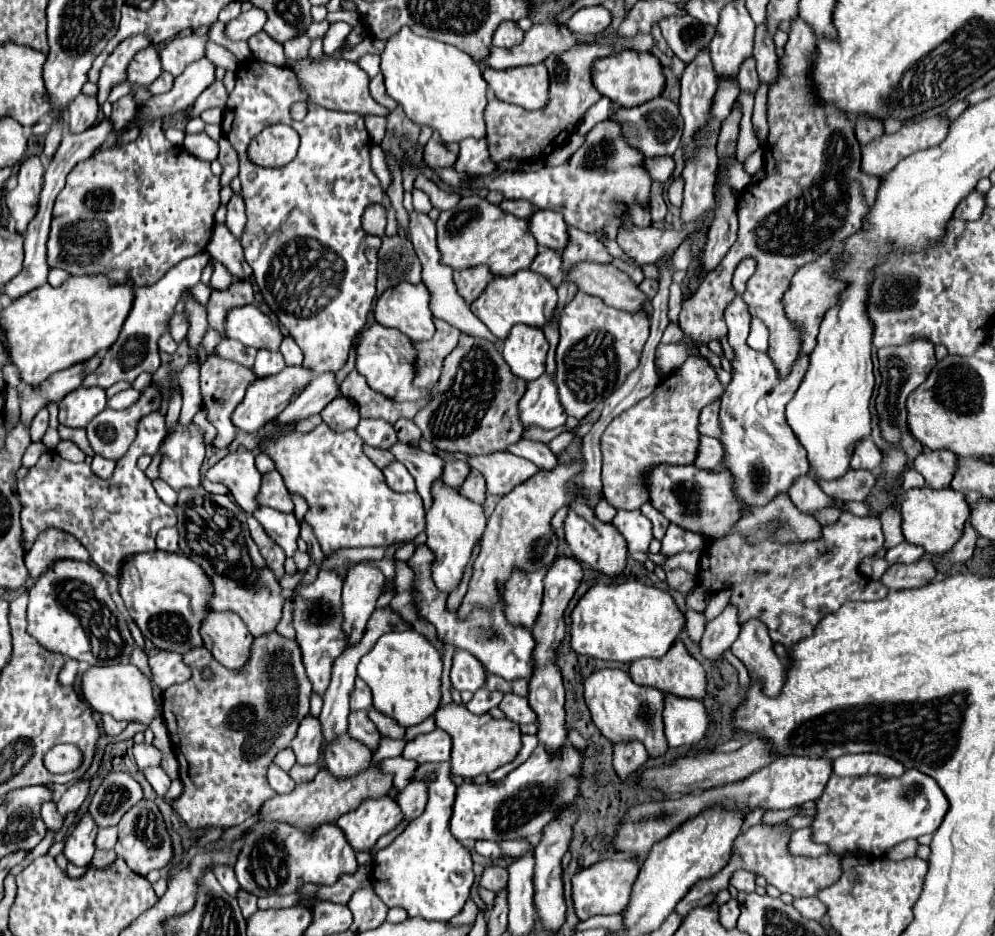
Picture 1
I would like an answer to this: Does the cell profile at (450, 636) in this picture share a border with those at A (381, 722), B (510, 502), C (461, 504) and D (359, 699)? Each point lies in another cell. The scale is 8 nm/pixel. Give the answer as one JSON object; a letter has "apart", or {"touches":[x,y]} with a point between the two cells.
{"A":"apart","B":{"touches":[473,610]},"C":{"touches":[430,571]},"D":"apart"}

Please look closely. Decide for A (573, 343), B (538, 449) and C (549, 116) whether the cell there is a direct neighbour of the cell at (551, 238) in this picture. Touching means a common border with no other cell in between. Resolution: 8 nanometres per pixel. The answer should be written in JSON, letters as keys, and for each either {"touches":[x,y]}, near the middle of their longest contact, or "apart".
{"A":"apart","B":"apart","C":"apart"}

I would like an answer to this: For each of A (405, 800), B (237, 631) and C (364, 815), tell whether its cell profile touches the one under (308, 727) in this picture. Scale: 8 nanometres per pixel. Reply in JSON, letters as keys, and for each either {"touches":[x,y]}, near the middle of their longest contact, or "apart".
{"A":"apart","B":"apart","C":"apart"}

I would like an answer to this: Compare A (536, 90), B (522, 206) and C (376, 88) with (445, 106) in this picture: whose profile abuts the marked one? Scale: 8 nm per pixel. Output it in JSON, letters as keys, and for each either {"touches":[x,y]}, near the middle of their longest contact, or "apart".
{"A":{"touches":[485,80]},"B":"apart","C":{"touches":[386,90]}}

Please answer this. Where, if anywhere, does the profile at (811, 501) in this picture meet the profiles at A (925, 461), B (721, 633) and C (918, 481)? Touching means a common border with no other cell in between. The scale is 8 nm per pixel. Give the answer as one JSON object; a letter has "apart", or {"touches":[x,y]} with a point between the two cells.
{"A":"apart","B":"apart","C":"apart"}

